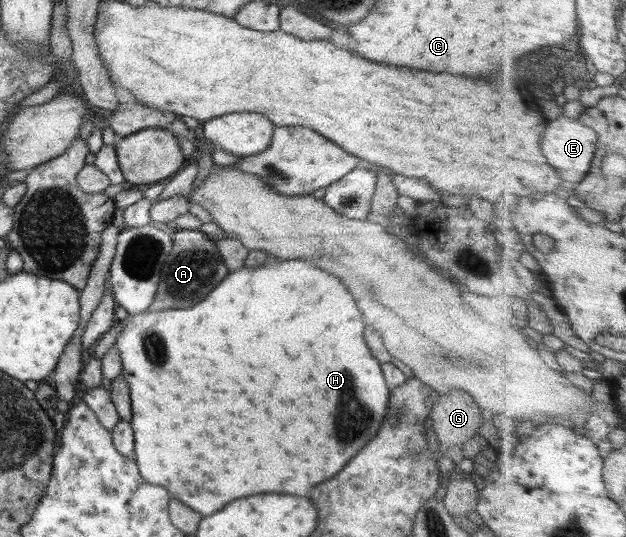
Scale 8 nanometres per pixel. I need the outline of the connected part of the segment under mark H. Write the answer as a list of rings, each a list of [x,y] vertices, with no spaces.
[[[280,261],[275,267],[243,267],[229,272],[201,303],[195,303],[189,309],[164,309],[156,312],[145,310],[143,313],[129,314],[122,321],[123,330],[115,339],[114,349],[122,359],[123,379],[130,389],[130,424],[134,435],[134,460],[139,473],[145,481],[167,489],[171,498],[178,499],[202,516],[223,509],[233,499],[255,493],[307,495],[311,485],[337,475],[345,463],[377,435],[389,409],[391,390],[383,377],[380,361],[375,359],[365,343],[361,331],[367,325],[351,293],[335,275],[329,275],[305,261]]]

